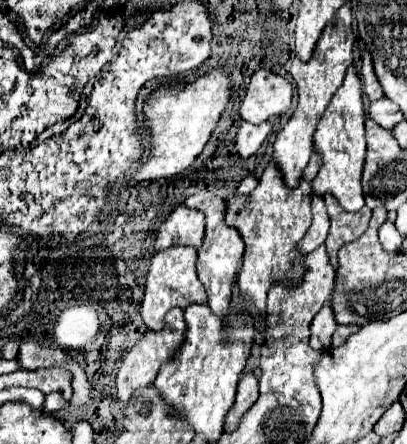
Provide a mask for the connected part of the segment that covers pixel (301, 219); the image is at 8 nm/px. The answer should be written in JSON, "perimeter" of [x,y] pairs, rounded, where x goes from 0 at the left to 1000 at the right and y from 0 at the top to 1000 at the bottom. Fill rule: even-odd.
{"perimeter":[[[769,338],[764,360],[744,383],[735,419],[705,423],[690,383],[676,369],[661,369],[617,441],[592,446],[577,437],[558,459],[558,505],[577,509],[602,545],[597,599],[582,622],[592,685],[607,689],[617,703],[631,703],[641,716],[651,712],[656,653],[681,631],[695,635],[695,644],[705,644],[705,635],[735,635],[735,617],[744,617],[735,590],[744,590],[749,572],[735,572],[730,545],[749,532],[754,514],[764,509],[764,468],[759,468],[769,437],[764,405],[784,387],[784,374],[789,374],[784,342]]]}

